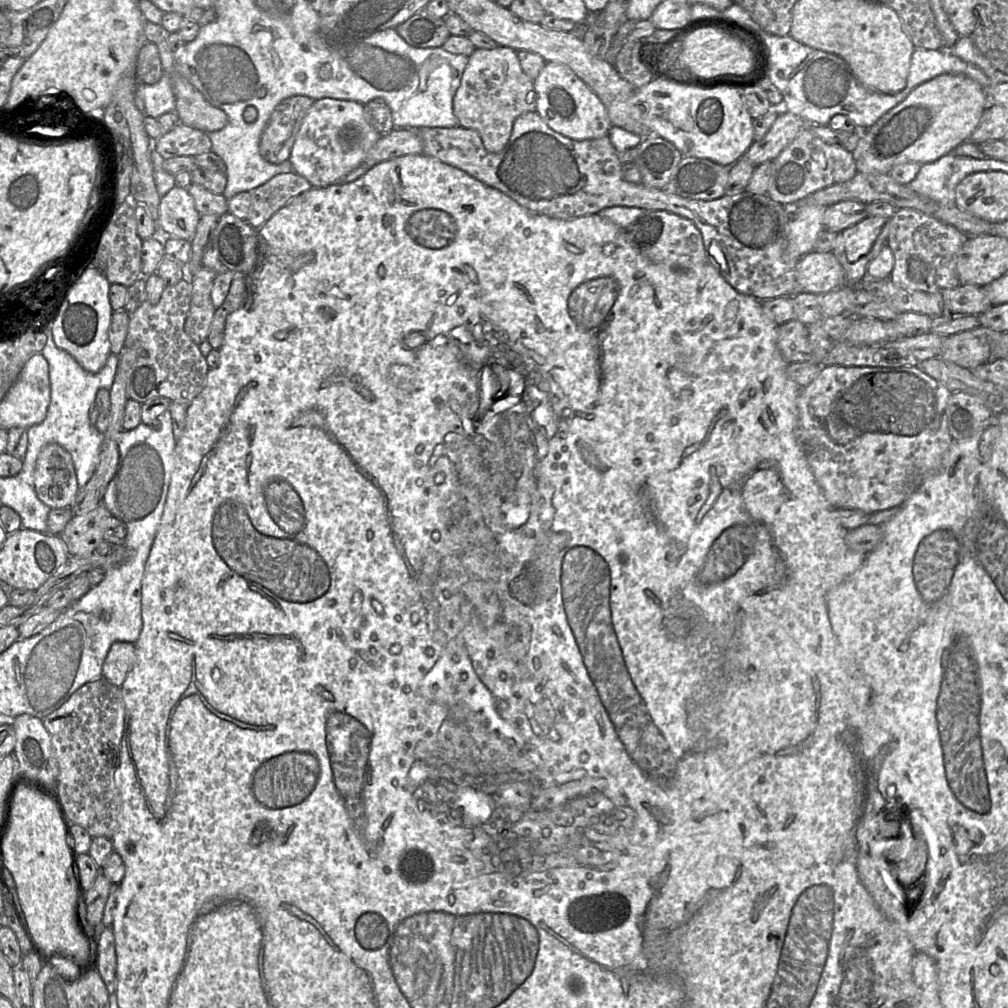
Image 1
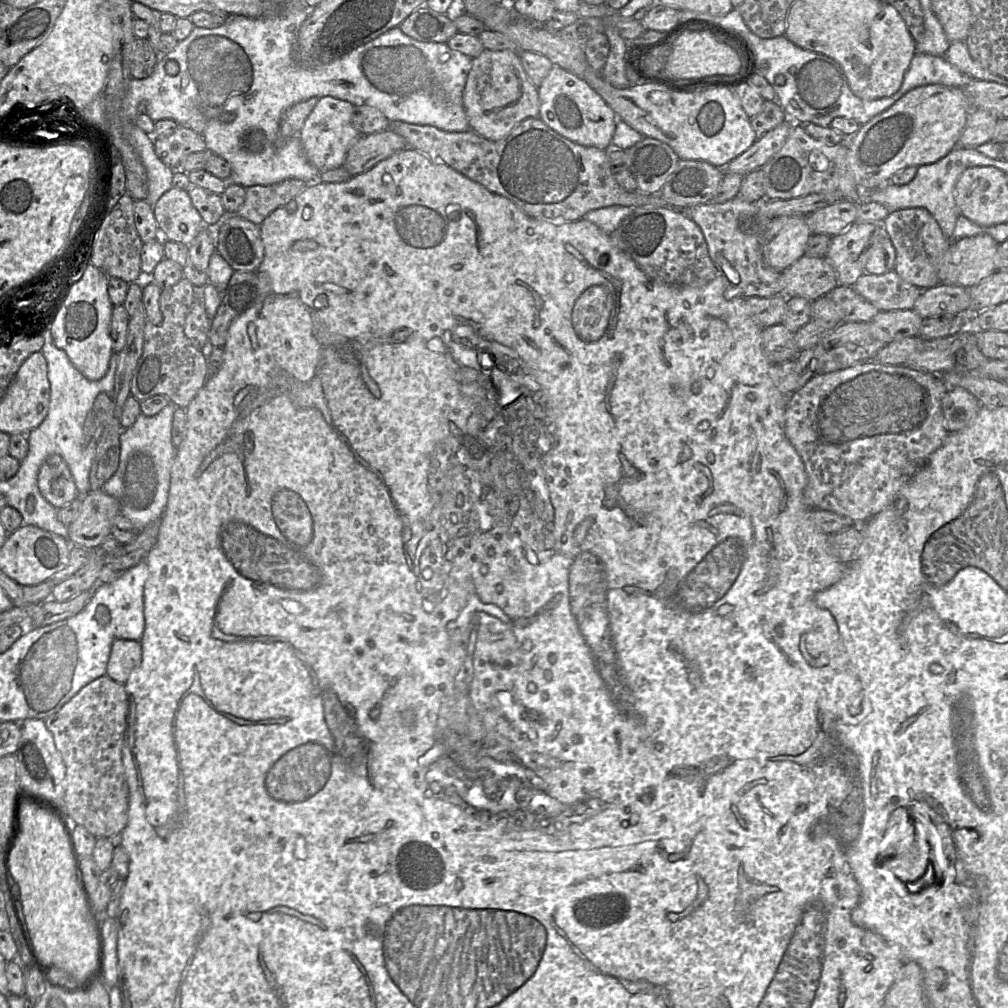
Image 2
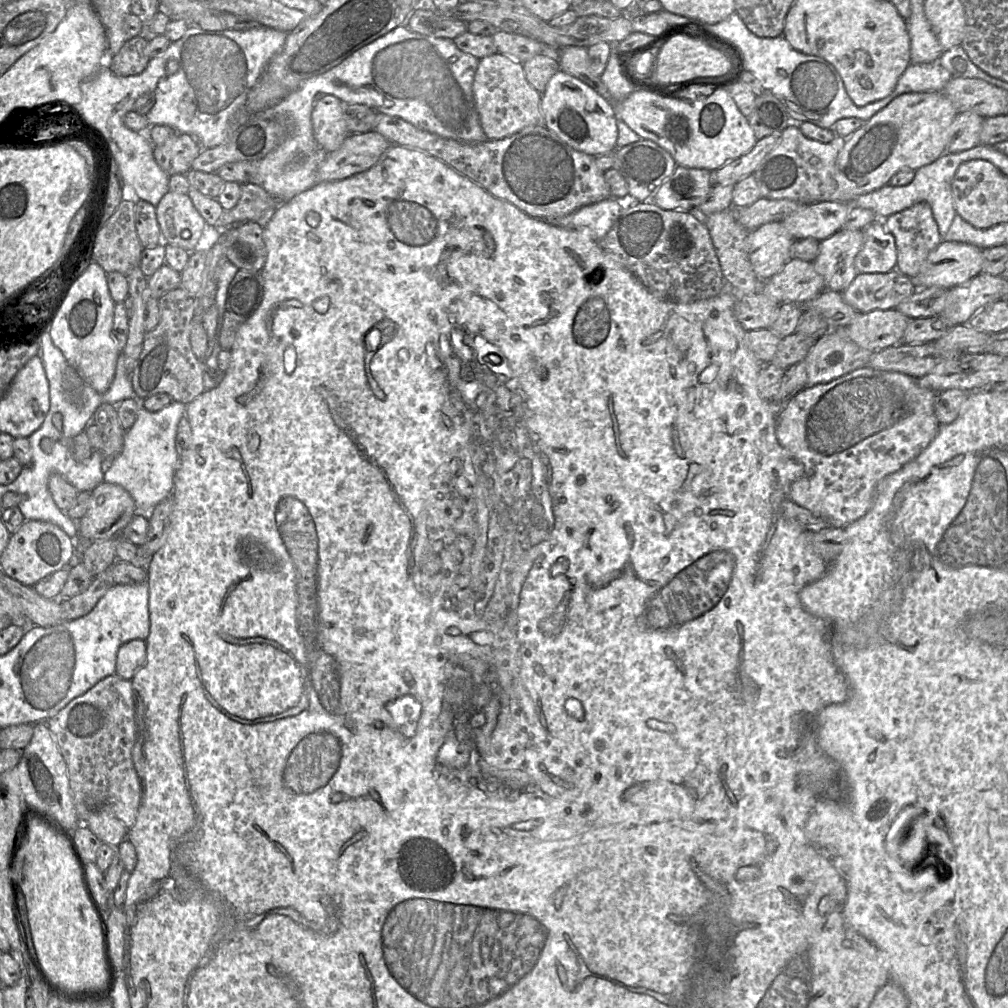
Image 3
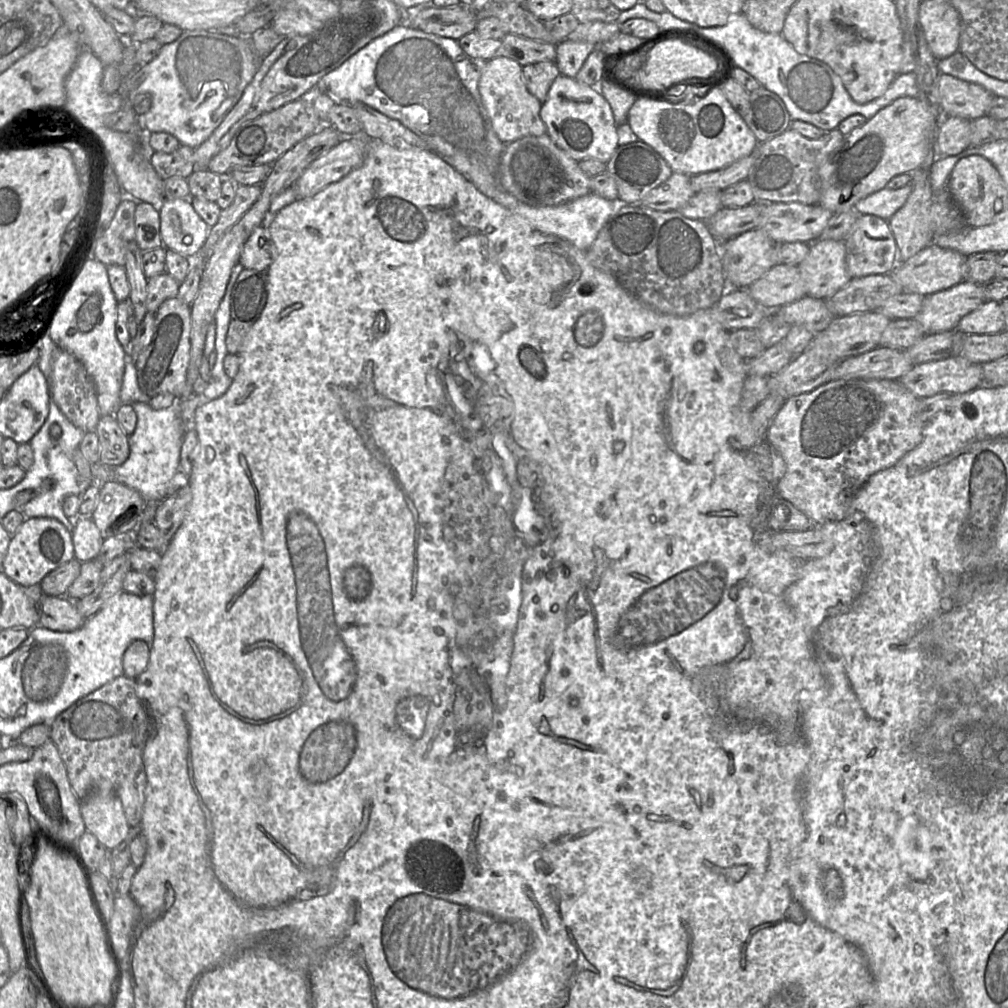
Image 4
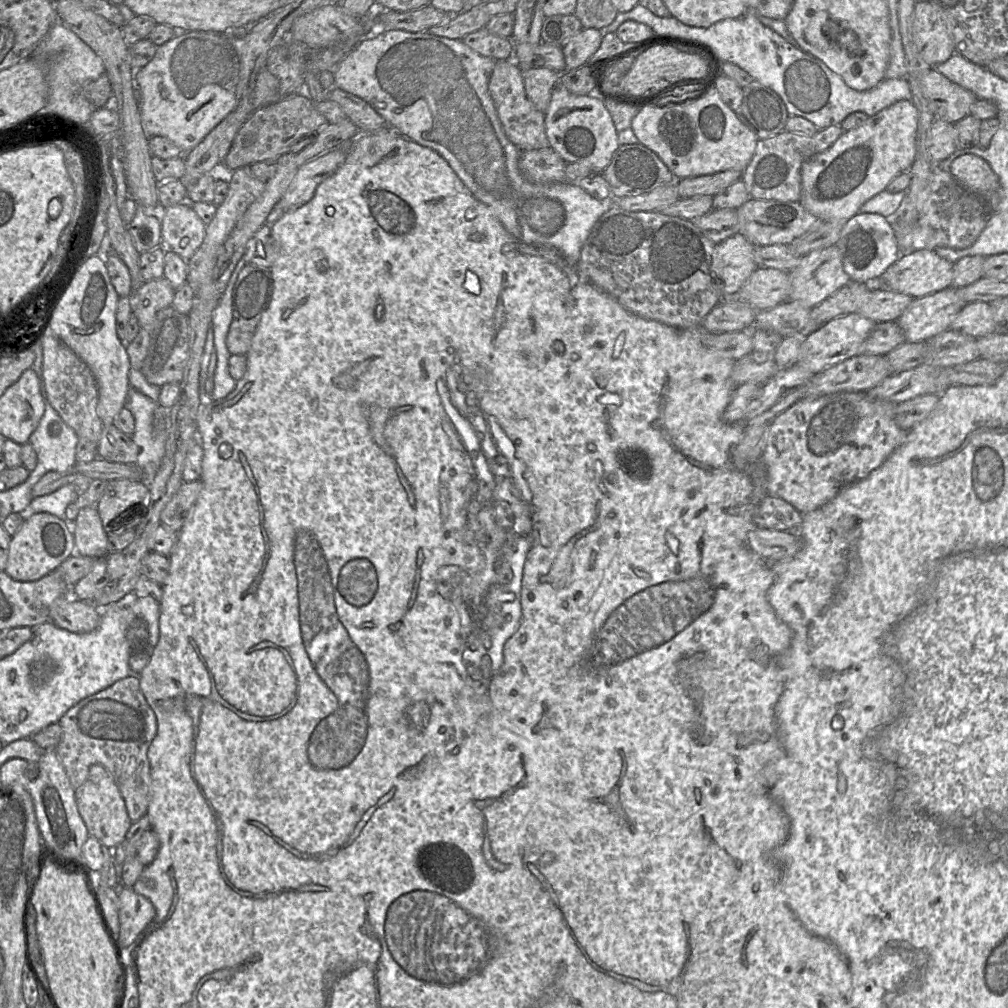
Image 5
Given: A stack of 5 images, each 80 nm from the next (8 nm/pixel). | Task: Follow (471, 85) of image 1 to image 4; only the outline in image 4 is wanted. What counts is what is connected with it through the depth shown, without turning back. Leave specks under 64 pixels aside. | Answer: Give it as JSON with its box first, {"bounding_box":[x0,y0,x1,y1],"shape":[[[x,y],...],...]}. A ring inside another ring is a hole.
{"bounding_box":[478,56,547,144],"shape":[[[506,56],[488,60],[479,79],[478,89],[493,129],[504,144],[526,136],[547,133],[540,115],[542,103],[528,91],[523,77],[523,66],[515,60]]]}

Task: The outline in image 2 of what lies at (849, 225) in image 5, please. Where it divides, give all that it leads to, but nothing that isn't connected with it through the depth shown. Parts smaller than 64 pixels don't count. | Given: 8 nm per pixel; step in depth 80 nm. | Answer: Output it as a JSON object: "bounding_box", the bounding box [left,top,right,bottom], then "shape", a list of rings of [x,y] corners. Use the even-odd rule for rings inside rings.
{"bounding_box":[865,230,896,275],"shape":[[[883,230],[872,240],[866,250],[865,273],[883,275],[895,268],[896,252],[894,246]]]}

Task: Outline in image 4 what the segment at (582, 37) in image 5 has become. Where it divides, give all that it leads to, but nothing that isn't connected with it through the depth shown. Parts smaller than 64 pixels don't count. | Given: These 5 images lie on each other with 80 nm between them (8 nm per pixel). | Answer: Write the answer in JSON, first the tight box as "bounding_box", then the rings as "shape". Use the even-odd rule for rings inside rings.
{"bounding_box":[556,40,597,78],"shape":[[[564,40],[556,45],[556,64],[560,73],[571,78],[576,77],[589,54],[597,47],[597,44]]]}

